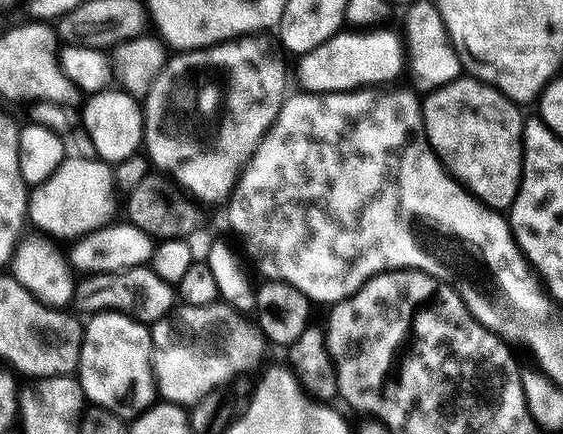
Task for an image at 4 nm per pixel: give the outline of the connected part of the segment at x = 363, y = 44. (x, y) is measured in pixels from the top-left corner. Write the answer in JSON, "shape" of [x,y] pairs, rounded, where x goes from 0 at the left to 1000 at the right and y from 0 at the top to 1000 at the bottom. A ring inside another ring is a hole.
{"shape":[[[686,62],[602,71],[590,90],[568,99],[568,108],[535,124],[528,134],[535,203],[554,214],[615,214],[620,205],[686,200],[705,189],[700,184],[718,168],[723,147],[718,94],[705,74],[679,65]]]}

